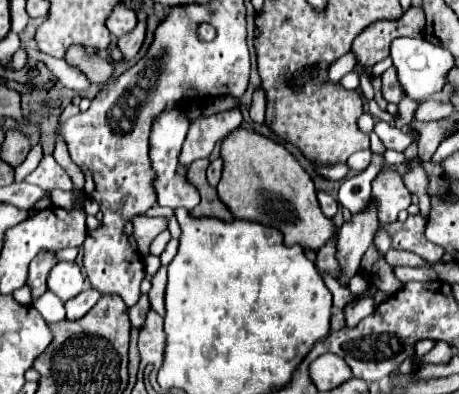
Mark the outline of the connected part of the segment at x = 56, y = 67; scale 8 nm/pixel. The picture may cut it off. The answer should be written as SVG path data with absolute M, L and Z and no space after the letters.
M32 50L32 54L28 54L34 62L44 62L48 64L48 70L62 82L62 86L66 86L68 90L74 90L78 94L84 94L90 86L90 82L86 80L86 76L78 70L78 68L72 68L68 66L64 60L58 60L58 58L52 58L48 54L42 54L38 50Z

